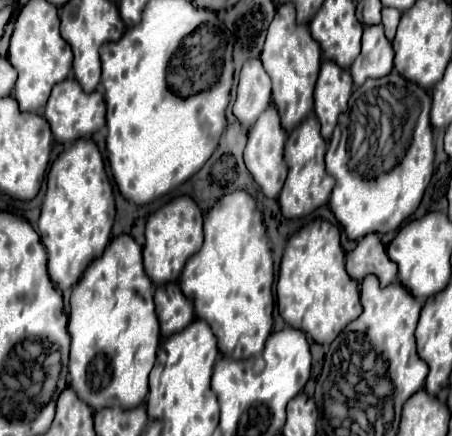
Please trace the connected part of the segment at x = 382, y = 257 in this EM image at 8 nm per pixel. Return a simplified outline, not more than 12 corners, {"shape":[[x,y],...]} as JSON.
{"shape":[[377,233],[357,241],[345,269],[357,281],[367,273],[383,285],[397,279],[395,261]]}

